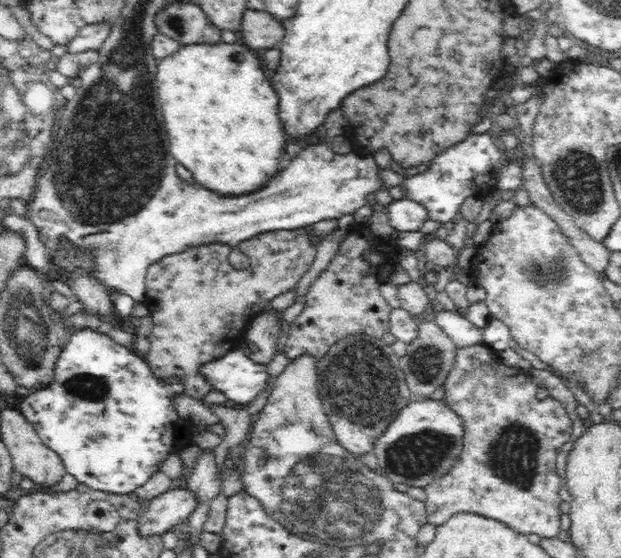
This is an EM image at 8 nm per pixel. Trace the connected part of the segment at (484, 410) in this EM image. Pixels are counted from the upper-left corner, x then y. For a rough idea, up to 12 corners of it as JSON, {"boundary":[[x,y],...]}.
{"boundary":[[456,348],[443,404],[462,448],[426,491],[558,538],[572,420],[528,370]]}

